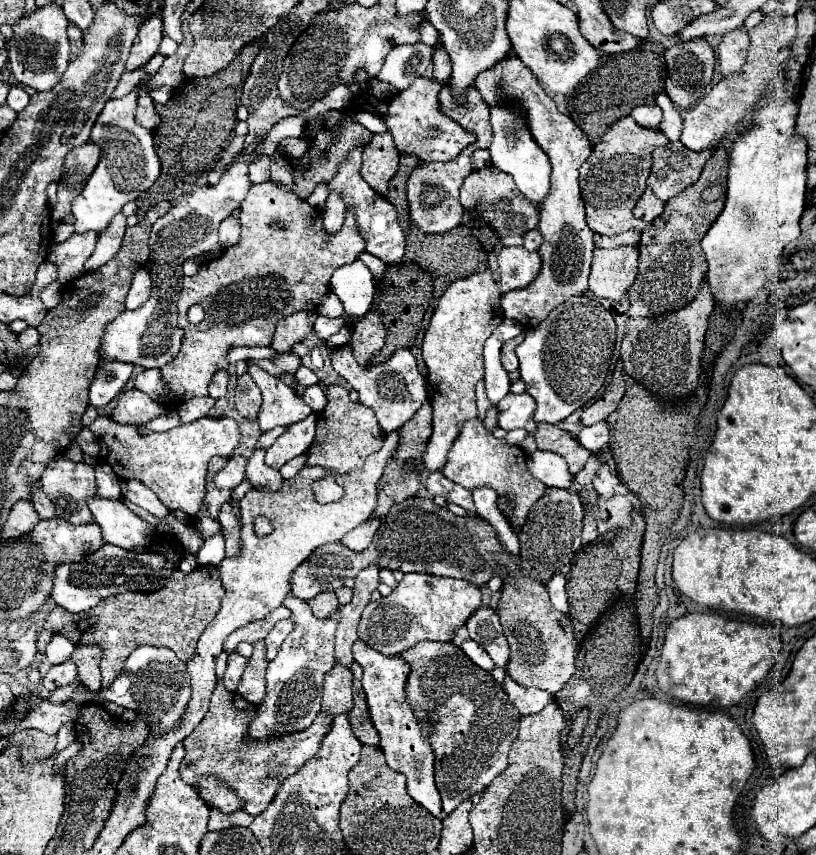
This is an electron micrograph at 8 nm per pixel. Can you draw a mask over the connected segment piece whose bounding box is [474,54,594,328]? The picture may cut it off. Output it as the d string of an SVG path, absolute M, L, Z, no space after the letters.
M504 56L492 68L480 72L474 80L474 88L482 94L482 100L488 106L512 106L516 104L526 120L526 126L534 138L534 142L548 154L552 164L552 186L550 194L540 210L538 230L544 236L544 244L538 254L542 256L540 276L522 290L508 292L500 306L506 318L512 318L524 328L534 328L540 324L558 304L568 300L570 296L580 296L588 288L588 274L592 266L592 250L594 250L594 232L588 228L584 220L584 202L580 198L578 188L578 168L586 162L592 152L590 138L580 130L580 126L556 108L556 102L540 88L532 72L520 64L518 56Z

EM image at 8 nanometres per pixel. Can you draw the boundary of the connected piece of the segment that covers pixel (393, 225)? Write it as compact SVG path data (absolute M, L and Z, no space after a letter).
M354 148L348 154L348 160L340 166L336 180L328 184L328 192L338 192L346 208L350 208L356 214L356 226L358 226L360 236L366 240L366 252L374 254L376 258L388 264L398 264L404 254L404 232L396 220L396 210L384 196L380 196L376 190L372 192L370 184L364 182L360 174L360 166L362 166L362 148Z

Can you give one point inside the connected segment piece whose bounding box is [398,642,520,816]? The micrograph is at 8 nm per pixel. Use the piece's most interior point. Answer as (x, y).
(473, 721)

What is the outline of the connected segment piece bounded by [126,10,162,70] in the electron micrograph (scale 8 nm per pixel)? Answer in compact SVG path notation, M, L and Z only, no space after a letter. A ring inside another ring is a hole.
M162 10L148 16L148 20L140 26L138 36L132 44L130 58L126 62L126 70L136 70L144 66L156 52L162 40Z

